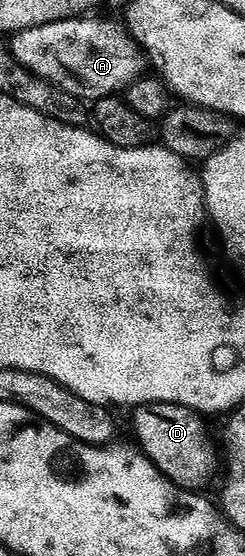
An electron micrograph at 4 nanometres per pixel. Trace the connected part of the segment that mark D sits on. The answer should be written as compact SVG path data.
M154 402L137 404L131 409L135 443L170 478L177 488L204 490L212 480L212 436L204 425L205 417L181 404Z

